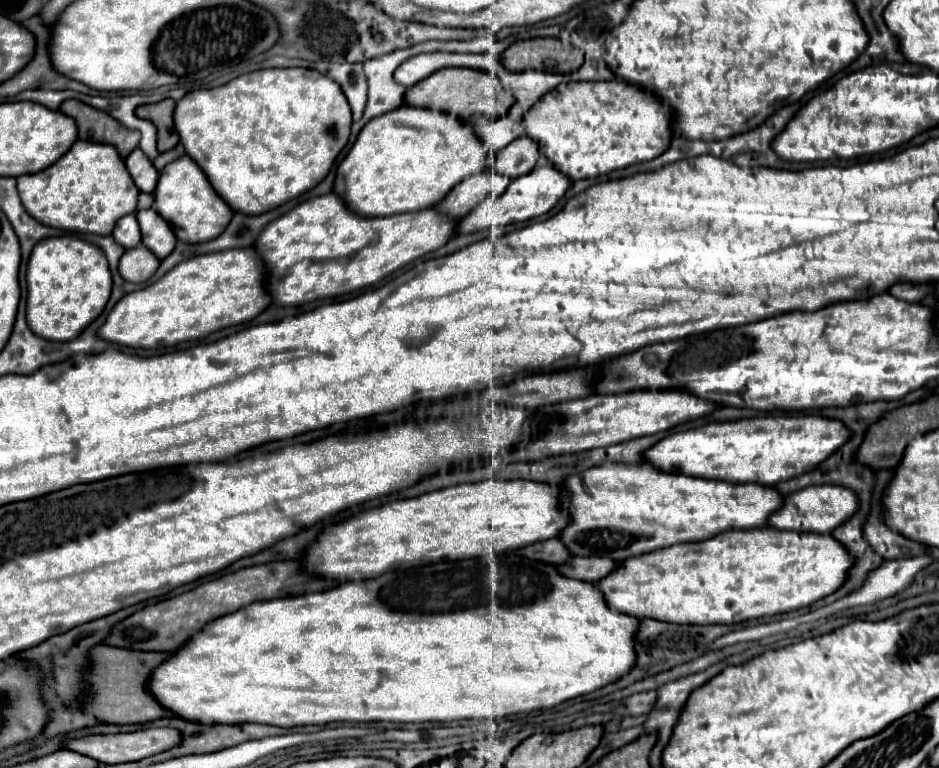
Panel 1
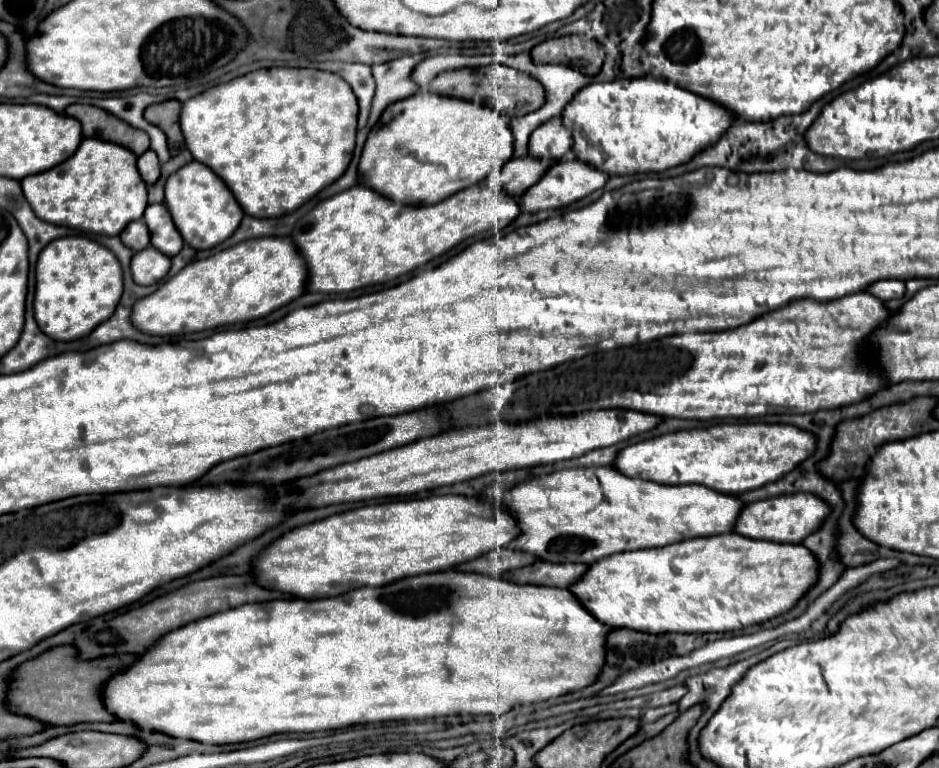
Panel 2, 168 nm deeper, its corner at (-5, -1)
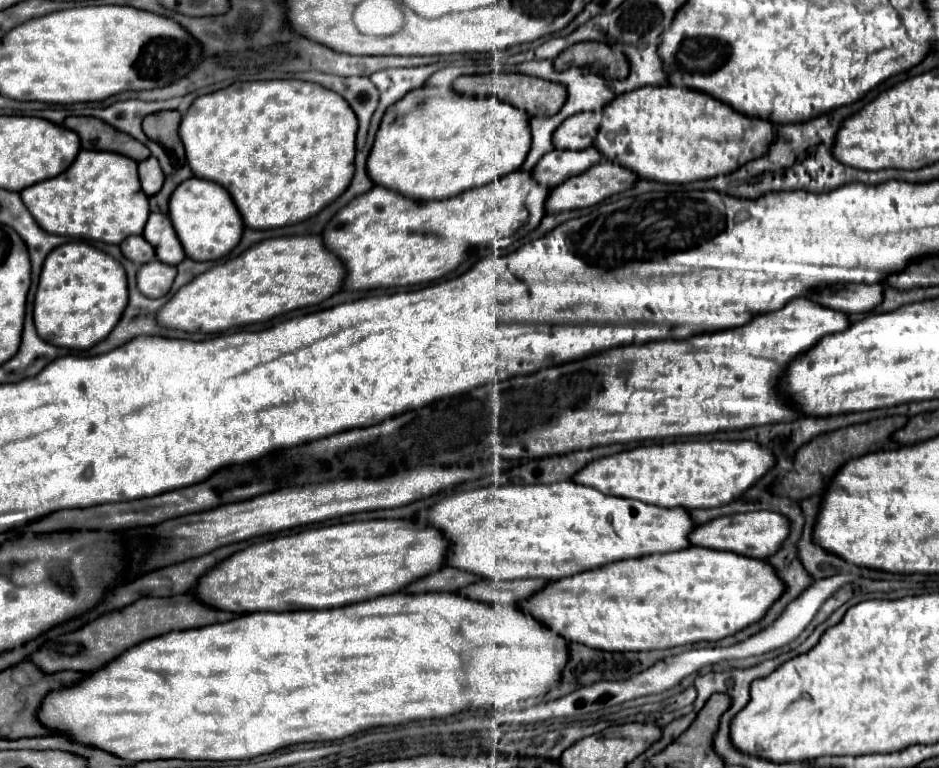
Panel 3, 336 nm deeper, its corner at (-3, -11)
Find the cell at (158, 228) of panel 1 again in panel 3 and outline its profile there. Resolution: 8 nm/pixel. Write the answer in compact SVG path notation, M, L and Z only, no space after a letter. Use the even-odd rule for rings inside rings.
M151 214L145 224L143 236L155 248L155 254L161 262L177 266L185 258L183 246L179 242L167 214Z

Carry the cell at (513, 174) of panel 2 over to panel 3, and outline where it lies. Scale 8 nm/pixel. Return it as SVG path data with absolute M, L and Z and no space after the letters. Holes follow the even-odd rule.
M593 146L581 152L551 150L531 170L531 178L545 188L553 188L561 184L565 178L571 178L573 174L581 174L585 168L597 164L599 160L601 160L601 154Z

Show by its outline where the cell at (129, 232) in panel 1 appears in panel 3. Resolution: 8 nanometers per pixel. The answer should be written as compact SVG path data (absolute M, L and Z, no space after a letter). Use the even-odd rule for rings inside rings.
M129 236L119 246L121 246L123 256L135 264L145 264L145 262L151 262L155 258L153 246L143 236Z

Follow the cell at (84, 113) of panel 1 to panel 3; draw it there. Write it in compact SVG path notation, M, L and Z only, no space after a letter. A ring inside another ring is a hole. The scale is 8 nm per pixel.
M69 116L65 118L63 126L69 130L75 130L81 138L83 148L93 148L93 150L107 150L107 152L117 152L125 154L127 158L133 158L135 162L141 162L149 158L147 146L131 138L129 134L123 134L109 126L107 122L101 122L97 118L89 116Z

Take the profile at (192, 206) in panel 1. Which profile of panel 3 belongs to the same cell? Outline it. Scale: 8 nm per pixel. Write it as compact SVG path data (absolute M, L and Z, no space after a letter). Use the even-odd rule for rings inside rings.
M189 178L181 182L169 200L169 218L173 222L175 234L185 250L185 254L197 262L219 260L229 254L241 240L243 222L241 214L227 194L227 190L211 180Z

